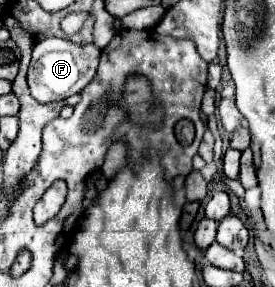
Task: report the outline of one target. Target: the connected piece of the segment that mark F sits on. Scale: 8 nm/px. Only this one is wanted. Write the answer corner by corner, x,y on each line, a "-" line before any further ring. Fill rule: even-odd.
48,37
38,41
34,45
28,69
28,85
32,97
40,103
52,103
80,93
96,75
98,59
100,59
100,49
96,45
82,47
68,39
58,39
58,37

